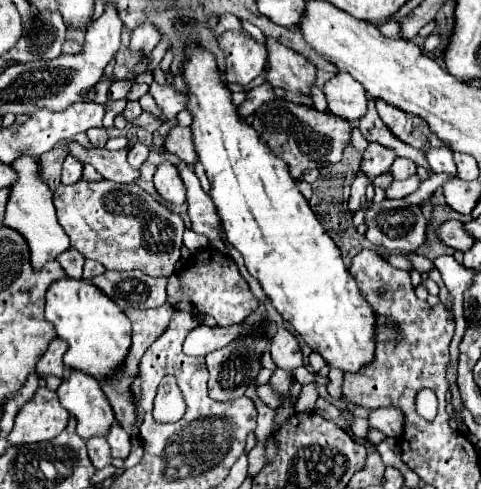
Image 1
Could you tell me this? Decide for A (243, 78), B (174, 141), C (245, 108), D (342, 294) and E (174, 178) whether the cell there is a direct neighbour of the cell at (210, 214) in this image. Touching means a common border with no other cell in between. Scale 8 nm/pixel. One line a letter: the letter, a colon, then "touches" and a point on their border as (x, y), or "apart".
A: apart
B: touches (185, 163)
C: apart
D: touches (215, 209)
E: touches (183, 183)

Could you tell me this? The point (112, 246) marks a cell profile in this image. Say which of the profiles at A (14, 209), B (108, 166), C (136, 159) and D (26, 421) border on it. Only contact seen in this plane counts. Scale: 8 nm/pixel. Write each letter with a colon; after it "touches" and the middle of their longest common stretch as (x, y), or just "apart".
A: touches (58, 219)
B: touches (118, 182)
C: apart
D: apart

